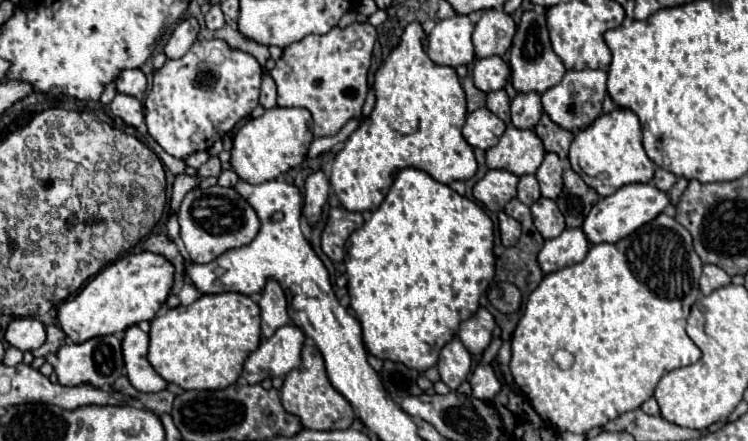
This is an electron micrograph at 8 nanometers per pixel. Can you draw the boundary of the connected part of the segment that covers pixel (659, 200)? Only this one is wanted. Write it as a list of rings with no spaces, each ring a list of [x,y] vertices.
[[[647,183],[625,185],[619,191],[615,191],[613,195],[603,197],[591,209],[591,213],[585,217],[581,229],[583,229],[583,233],[585,233],[585,237],[591,245],[595,245],[595,243],[617,243],[619,239],[623,239],[629,233],[633,233],[635,229],[639,229],[643,223],[649,223],[651,219],[655,219],[667,205],[669,205],[669,195],[659,191],[653,185],[647,185]]]

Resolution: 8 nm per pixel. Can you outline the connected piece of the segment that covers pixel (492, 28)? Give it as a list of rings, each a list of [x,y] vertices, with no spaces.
[[[499,9],[485,11],[485,15],[475,25],[473,33],[475,55],[479,59],[491,55],[503,57],[511,47],[513,35],[515,35],[515,21],[511,19],[511,15]]]

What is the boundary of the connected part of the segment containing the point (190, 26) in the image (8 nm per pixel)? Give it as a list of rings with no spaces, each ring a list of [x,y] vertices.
[[[183,19],[177,23],[177,27],[173,29],[173,35],[169,37],[167,45],[165,45],[165,55],[169,59],[177,59],[177,57],[183,57],[189,47],[195,43],[197,39],[197,33],[199,33],[199,23],[197,19]]]

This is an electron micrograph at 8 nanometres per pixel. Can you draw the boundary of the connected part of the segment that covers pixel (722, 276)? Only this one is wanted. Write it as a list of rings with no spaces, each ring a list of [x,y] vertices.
[[[705,265],[703,267],[703,275],[701,275],[703,295],[709,295],[711,291],[715,291],[719,287],[727,287],[729,283],[731,283],[731,277],[723,269],[719,269],[715,265]]]

